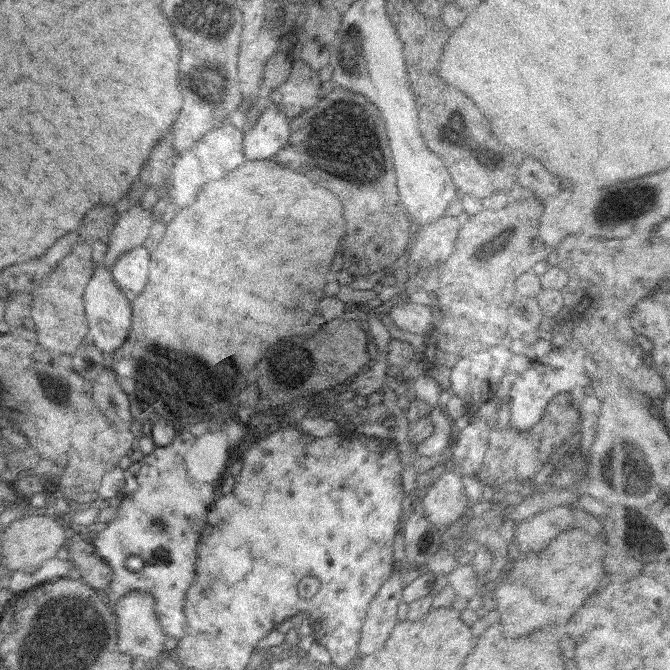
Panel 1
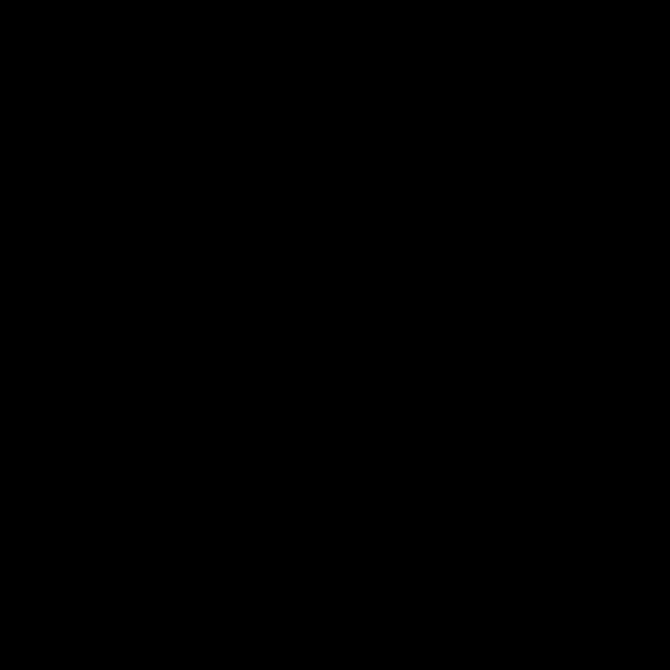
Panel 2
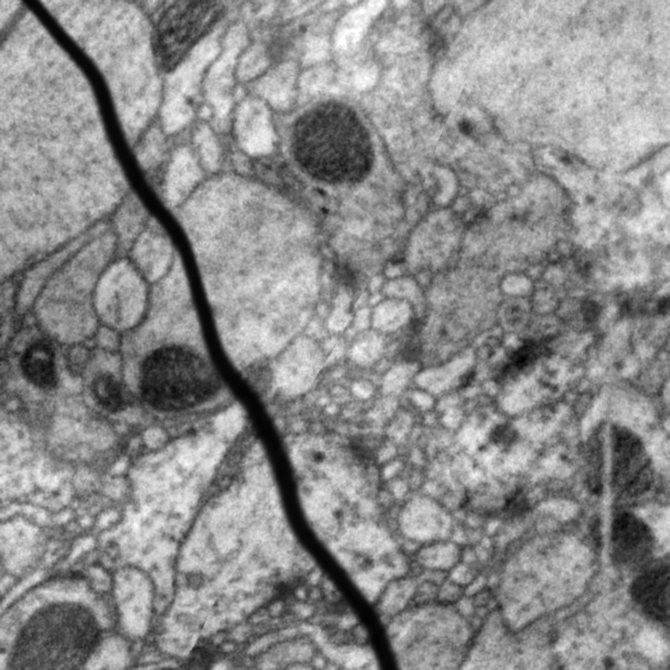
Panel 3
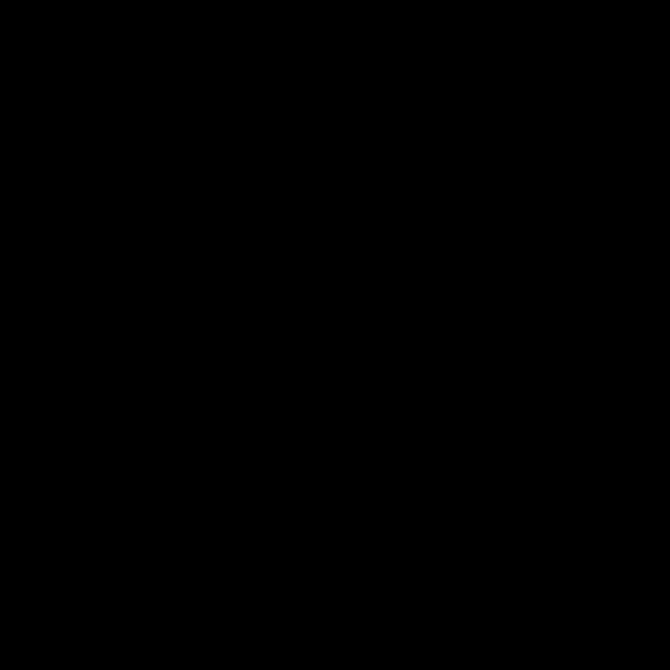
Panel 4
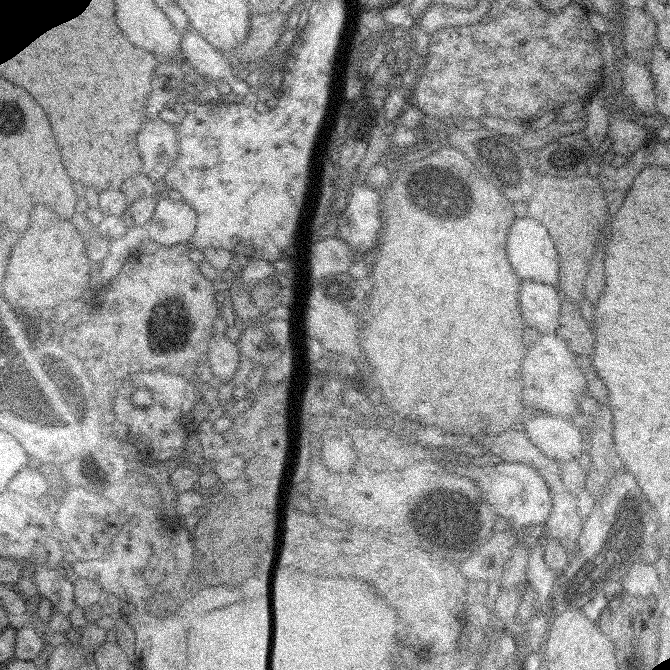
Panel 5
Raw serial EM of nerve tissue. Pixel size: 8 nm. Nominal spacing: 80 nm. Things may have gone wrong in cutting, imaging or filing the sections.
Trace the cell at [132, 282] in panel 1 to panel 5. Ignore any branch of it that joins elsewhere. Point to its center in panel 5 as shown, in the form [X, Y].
[539, 305]

